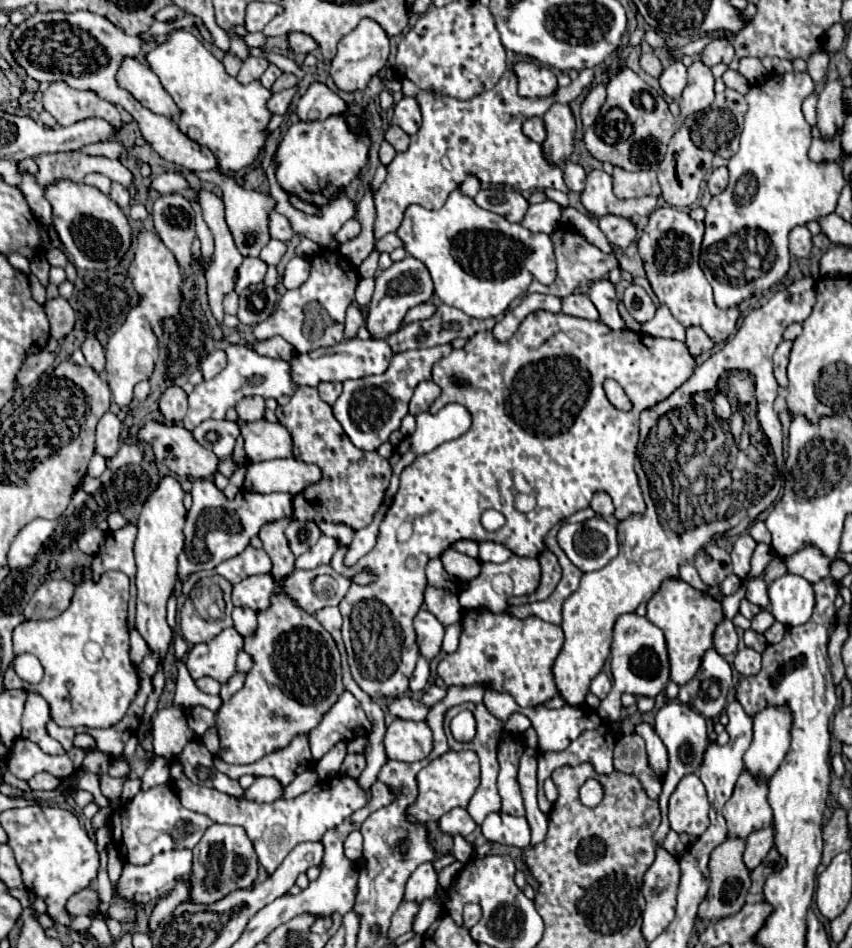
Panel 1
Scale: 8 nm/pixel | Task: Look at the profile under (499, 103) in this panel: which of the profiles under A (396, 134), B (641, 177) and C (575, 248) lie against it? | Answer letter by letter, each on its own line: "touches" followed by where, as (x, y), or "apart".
A: touches (407, 147)
B: apart
C: apart

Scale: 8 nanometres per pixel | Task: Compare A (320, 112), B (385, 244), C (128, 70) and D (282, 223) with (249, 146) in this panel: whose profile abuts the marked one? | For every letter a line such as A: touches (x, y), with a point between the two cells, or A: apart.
A: apart
B: apart
C: touches (166, 91)
D: apart

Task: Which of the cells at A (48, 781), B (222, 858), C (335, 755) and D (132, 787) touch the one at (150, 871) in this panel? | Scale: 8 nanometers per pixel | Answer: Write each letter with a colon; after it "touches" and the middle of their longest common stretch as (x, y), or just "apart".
A: apart
B: touches (191, 865)
C: apart
D: apart

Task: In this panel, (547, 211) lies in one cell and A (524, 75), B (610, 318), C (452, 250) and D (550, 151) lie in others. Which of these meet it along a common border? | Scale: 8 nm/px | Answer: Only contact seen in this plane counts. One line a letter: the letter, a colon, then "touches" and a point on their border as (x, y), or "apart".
A: apart
B: apart
C: touches (533, 231)
D: apart

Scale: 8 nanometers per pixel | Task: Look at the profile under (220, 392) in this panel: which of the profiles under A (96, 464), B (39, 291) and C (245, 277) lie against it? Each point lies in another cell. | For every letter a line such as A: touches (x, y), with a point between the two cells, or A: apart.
A: apart
B: apart
C: apart

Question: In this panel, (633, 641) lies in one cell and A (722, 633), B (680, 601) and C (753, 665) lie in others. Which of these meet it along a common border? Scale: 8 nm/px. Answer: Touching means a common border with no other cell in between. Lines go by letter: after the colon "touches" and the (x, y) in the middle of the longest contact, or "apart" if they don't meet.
A: apart
B: touches (665, 643)
C: apart

